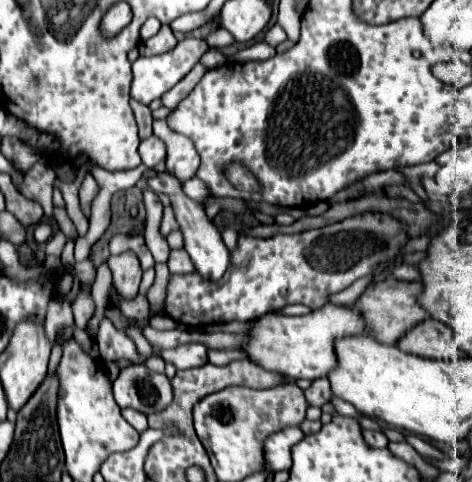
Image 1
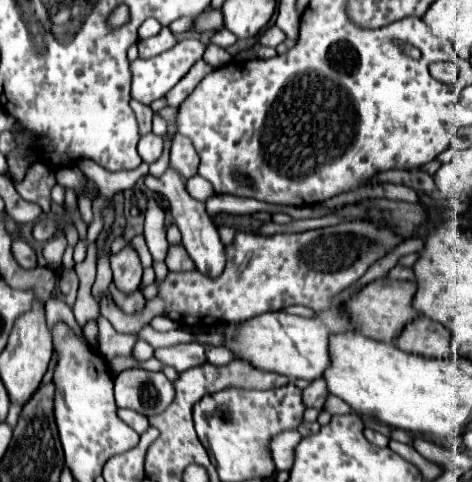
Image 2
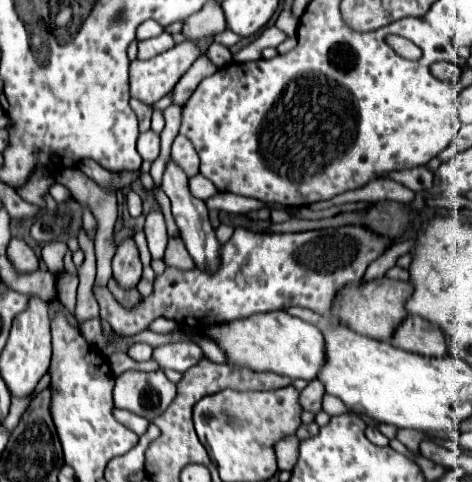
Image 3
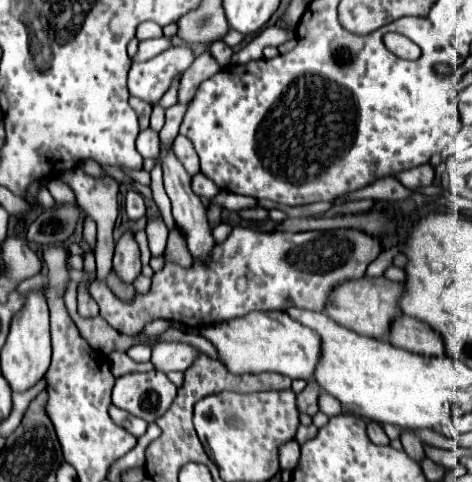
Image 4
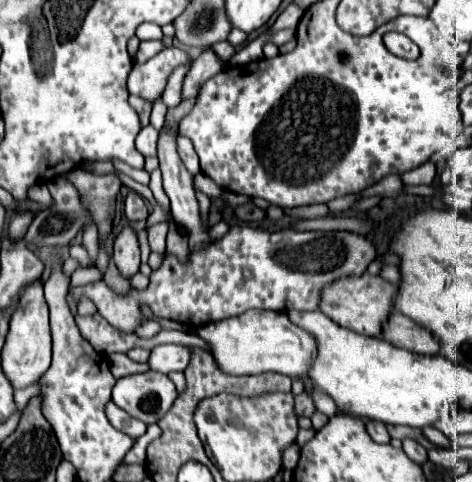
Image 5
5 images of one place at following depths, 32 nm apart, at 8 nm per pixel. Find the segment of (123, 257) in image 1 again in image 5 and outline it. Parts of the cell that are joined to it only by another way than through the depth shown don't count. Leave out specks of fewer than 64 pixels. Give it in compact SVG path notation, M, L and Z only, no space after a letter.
M126 226L114 240L114 262L124 278L130 278L140 268L140 244L136 232Z

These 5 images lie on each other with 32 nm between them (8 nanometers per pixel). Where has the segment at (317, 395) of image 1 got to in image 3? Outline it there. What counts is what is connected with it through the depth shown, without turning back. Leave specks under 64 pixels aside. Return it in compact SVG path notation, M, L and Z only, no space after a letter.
M320 380L308 382L308 386L300 392L300 406L302 406L302 410L314 412L314 414L320 412L322 394L324 394L324 386L320 386Z

